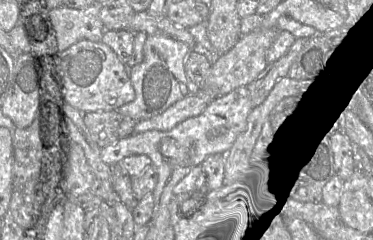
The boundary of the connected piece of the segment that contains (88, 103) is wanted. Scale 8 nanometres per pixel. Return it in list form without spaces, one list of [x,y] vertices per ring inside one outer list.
[[[81,40],[59,56],[55,73],[60,79],[60,92],[65,103],[82,113],[114,111],[135,99],[135,90],[127,71],[116,53],[102,41]]]

